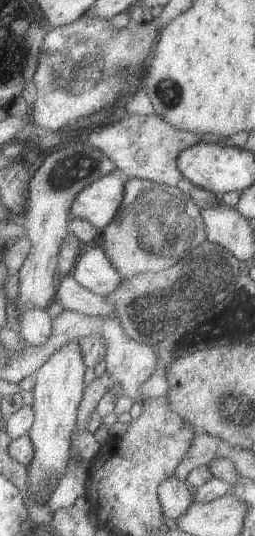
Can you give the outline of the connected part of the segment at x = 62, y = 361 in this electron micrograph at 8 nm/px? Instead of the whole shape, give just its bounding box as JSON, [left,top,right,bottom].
[30,339,87,503]

